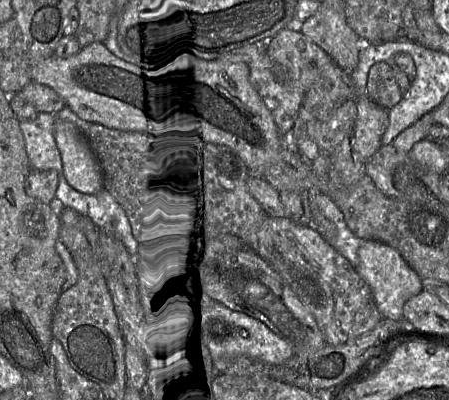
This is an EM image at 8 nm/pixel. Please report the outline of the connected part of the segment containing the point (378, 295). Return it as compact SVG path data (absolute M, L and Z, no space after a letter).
M365 240L358 249L358 259L356 272L370 287L381 317L402 321L404 304L424 289L421 278L396 249L379 241Z

